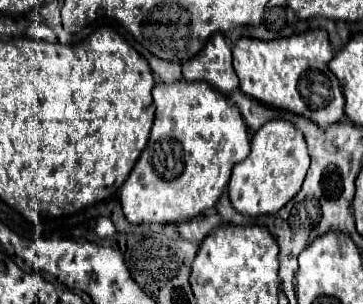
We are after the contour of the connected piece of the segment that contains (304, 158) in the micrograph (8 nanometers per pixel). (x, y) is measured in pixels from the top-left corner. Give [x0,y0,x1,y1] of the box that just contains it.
[229,120,309,216]

